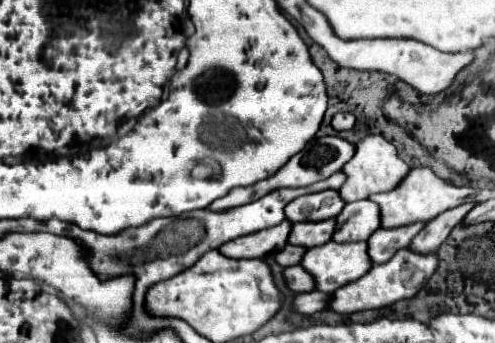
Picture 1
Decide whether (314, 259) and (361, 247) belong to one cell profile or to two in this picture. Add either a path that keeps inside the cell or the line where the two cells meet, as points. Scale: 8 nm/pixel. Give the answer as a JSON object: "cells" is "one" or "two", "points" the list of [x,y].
{"cells":"one","points":[[313,254],[341,267]]}

